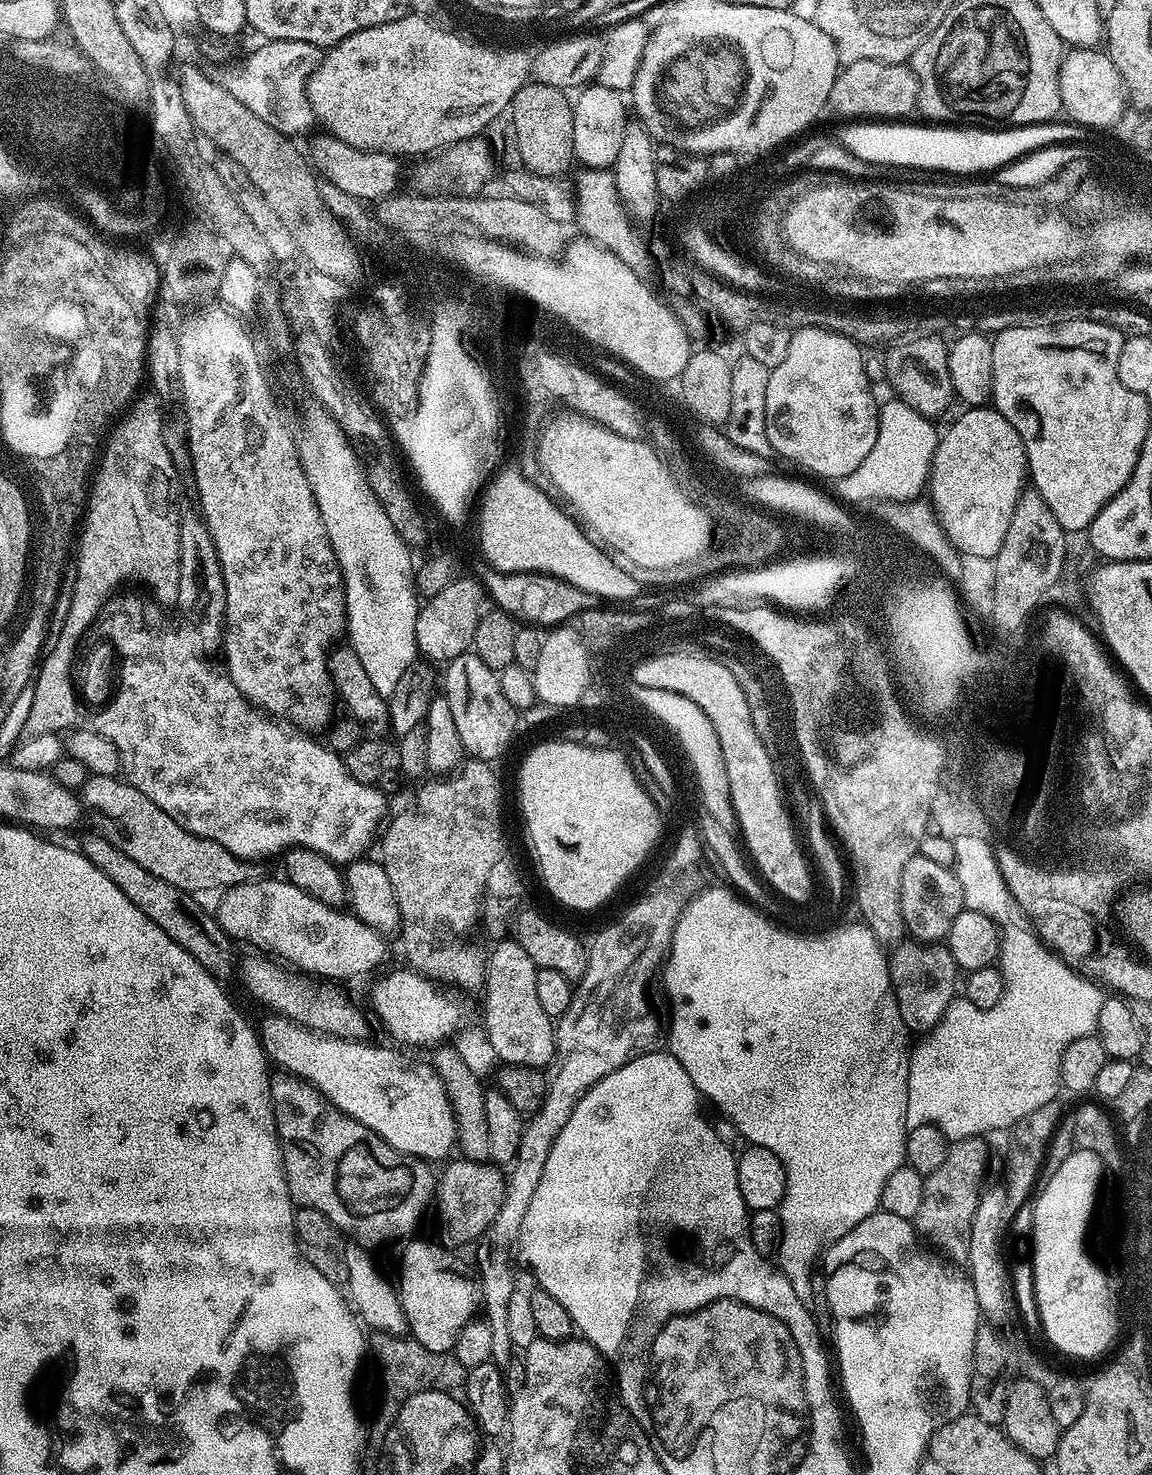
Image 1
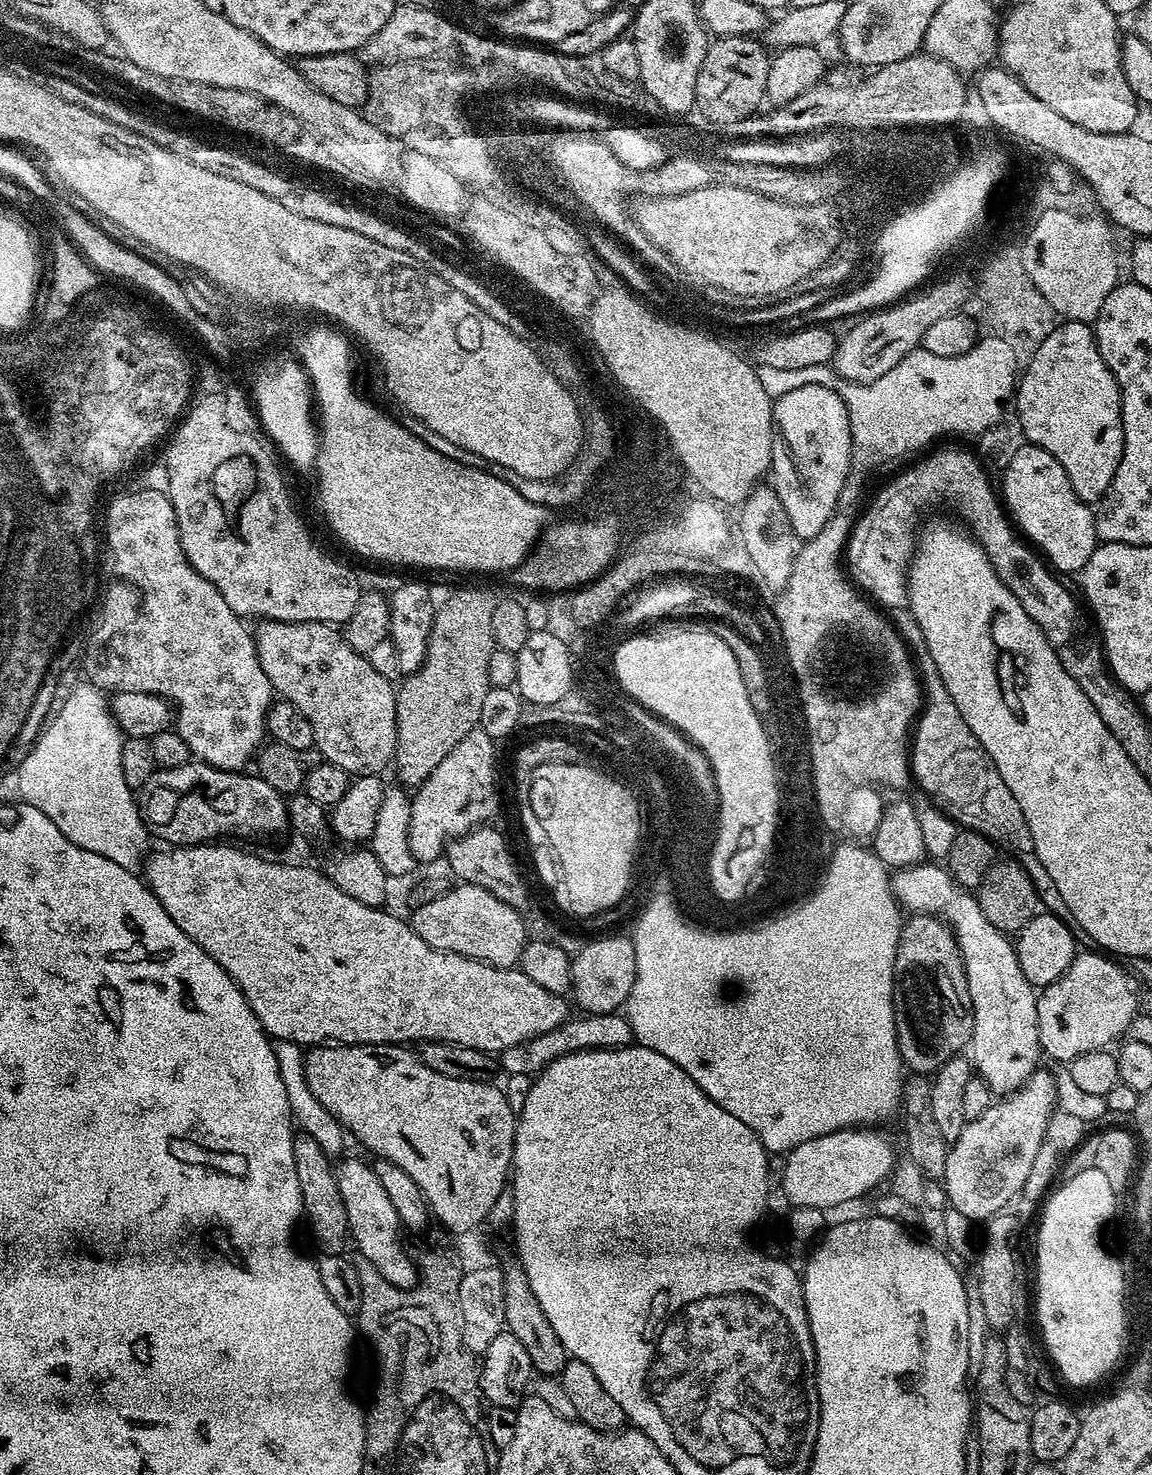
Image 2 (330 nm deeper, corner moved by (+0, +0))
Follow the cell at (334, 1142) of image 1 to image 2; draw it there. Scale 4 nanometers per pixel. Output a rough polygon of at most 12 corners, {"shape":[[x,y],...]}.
{"shape":[[293,1139],[303,1215],[324,1254],[345,1250],[348,1219],[334,1164]]}

